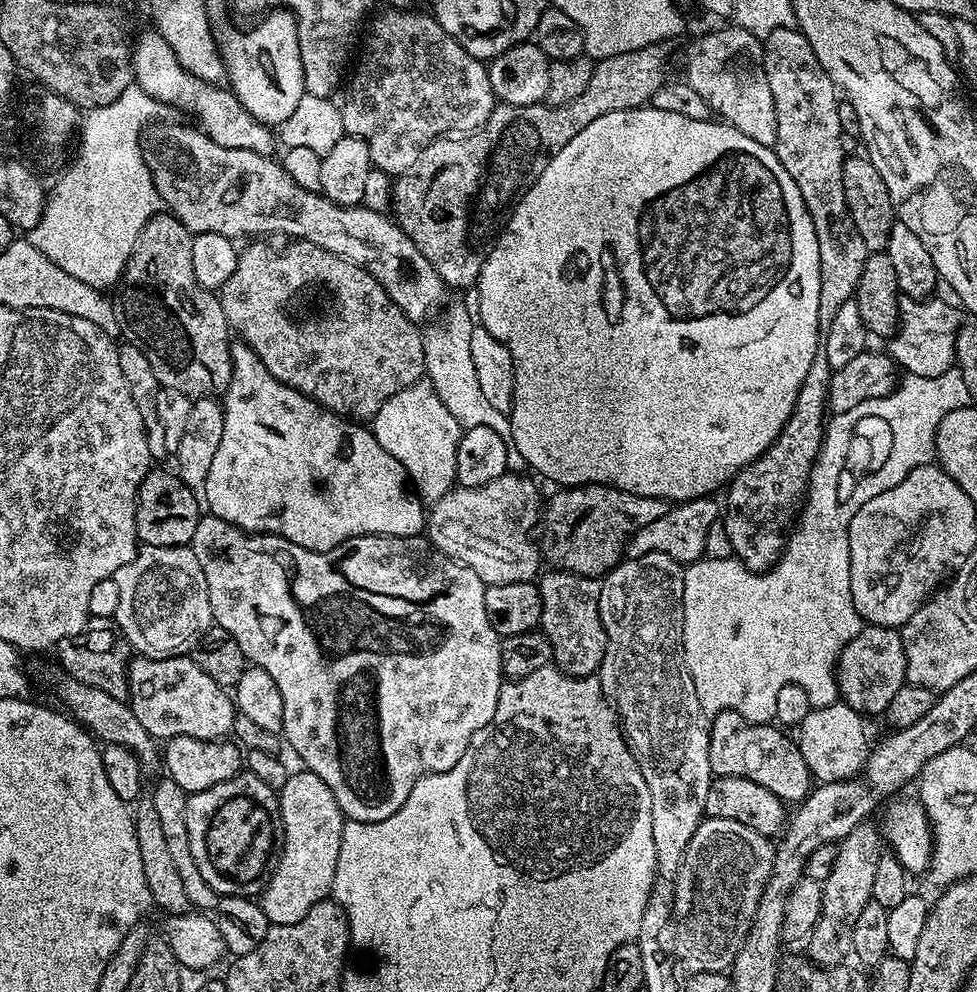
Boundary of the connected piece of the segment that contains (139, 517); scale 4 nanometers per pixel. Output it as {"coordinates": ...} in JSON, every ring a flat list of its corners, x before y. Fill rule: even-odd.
{"coordinates":[[159,466,149,469,139,487,135,504,135,530,141,545,185,547,191,543,201,515,202,506,197,493,186,487,175,471]]}

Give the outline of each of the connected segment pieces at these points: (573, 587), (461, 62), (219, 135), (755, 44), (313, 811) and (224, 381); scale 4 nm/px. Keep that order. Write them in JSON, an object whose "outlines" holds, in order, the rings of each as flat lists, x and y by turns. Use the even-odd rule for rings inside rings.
{"outlines":[[[554,568,545,571,538,580,537,588,542,597,540,630,552,644,553,661,568,676,595,675,605,656,606,632,600,614,601,583,590,576]],[[387,10,372,24,372,29,368,32,368,37,364,40,364,49,360,52,360,61,356,64,356,69,351,69,350,79,347,81,348,93,344,96,344,104,339,105,342,114,342,126,345,133,350,136,357,136,366,142,366,146,370,150,370,158,372,159,373,169,379,170,381,173,387,174,392,178,399,178,405,174,411,173,417,167,419,155,430,141,436,140,440,136,449,134,471,134,479,130,487,119,492,117,492,110,496,107,498,101,496,95,492,92,490,86,490,78,485,61,476,60,472,55,460,45,453,36,446,34,446,30,442,30,442,26,436,20,436,17,424,12,412,12,413,10]],[[149,28,140,36,137,35,132,49,132,73,133,81,157,103,166,106,172,104,176,108,194,113,200,130,218,146,224,149,252,150,259,156,269,156,274,152,276,138,273,131,250,115,231,89,189,74,178,62,170,44,155,29]],[[737,26,716,28,698,37,684,52,683,79,702,94,709,109,723,123,731,124,746,134,746,138,775,149,778,114,774,114,774,94,770,94,770,82,766,82,764,46,760,38]],[[305,770,289,776,286,786,278,789,278,795,282,851,279,853,280,861,278,856,258,900,269,925,298,922,298,918,306,916,310,906,329,895,346,819,334,794,330,794,330,786,313,772]],[[171,214,149,218,120,277,120,293,114,296,114,307,119,335,125,336,144,355,153,378,157,380,155,383,195,398,216,396,228,389,232,373,232,344,228,340,230,327,223,303,215,291,203,288,198,278,194,278,194,266,190,263,192,237,193,233,185,224]]]}

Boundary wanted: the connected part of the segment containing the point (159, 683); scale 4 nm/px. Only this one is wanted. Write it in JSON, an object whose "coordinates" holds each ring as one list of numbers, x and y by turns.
{"coordinates":[[143,654,137,655,128,662,128,698,135,717,142,722,149,734,157,741,167,742,175,736,189,736,203,740,222,740,232,731,232,724,238,715,238,709,233,697,221,688,198,662,194,662,191,655,177,654,174,658,155,660]]}

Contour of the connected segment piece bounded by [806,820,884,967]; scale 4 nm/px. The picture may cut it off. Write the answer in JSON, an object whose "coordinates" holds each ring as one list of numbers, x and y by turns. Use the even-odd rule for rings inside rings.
{"coordinates":[[867,820,856,826,838,844,837,858,829,876,822,882,823,910,819,922,812,928,807,939,807,957,821,967,843,963,851,951,852,926,855,917,872,899,875,871,884,855,884,839,881,829]]}

